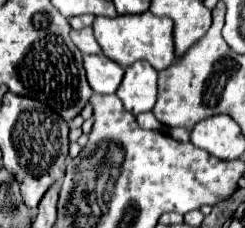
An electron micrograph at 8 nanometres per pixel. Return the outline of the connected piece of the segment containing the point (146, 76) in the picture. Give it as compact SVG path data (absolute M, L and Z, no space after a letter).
M136 62L128 66L124 80L116 90L116 96L122 100L124 108L134 116L150 112L156 104L156 94L158 94L158 72L146 62Z

